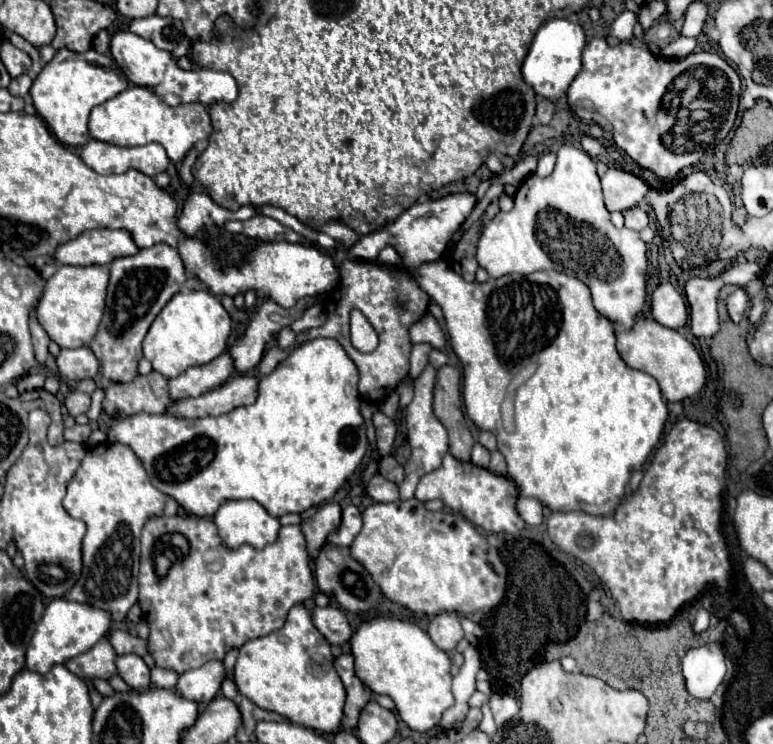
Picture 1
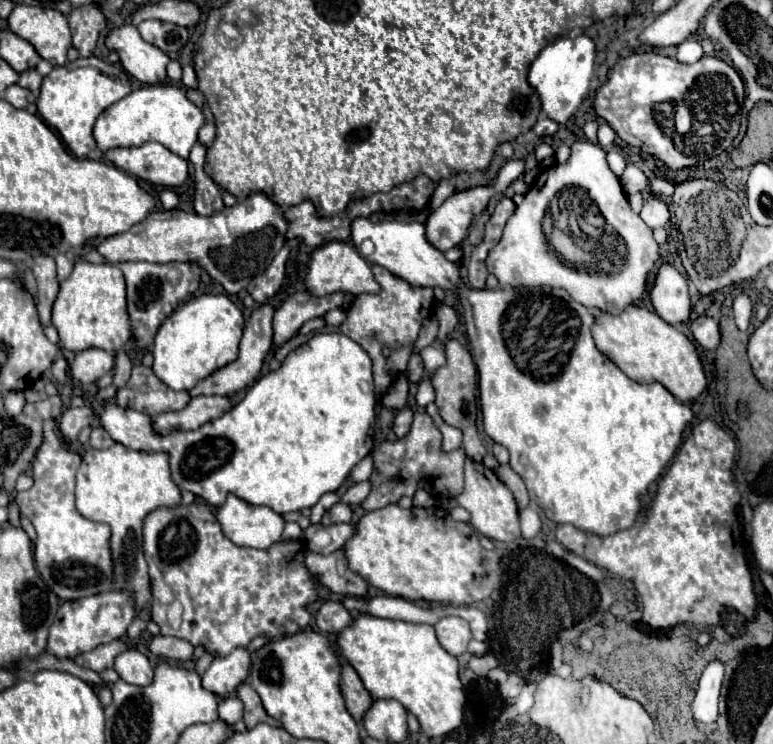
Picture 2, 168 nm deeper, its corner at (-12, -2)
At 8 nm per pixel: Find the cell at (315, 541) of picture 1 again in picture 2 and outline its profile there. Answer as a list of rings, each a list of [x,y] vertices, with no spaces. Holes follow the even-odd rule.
[[[336,502],[324,516],[322,516],[322,524],[330,526],[330,524],[338,524],[338,522],[350,522],[352,520],[352,510],[348,504]]]

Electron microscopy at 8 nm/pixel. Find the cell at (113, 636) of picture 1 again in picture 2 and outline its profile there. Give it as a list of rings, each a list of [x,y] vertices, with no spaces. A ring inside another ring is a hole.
[[[156,636],[150,642],[150,652],[156,658],[168,658],[168,660],[178,660],[178,662],[188,662],[192,658],[194,646],[188,640],[182,640],[182,638]]]

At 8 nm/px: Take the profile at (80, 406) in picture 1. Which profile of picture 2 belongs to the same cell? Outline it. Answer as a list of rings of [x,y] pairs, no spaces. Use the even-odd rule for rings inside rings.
[[[82,406],[82,408],[68,408],[60,420],[58,420],[58,428],[60,428],[60,434],[62,438],[68,442],[68,444],[76,444],[78,442],[78,434],[84,426],[90,426],[92,418],[96,418],[94,410],[88,408],[88,406]]]

